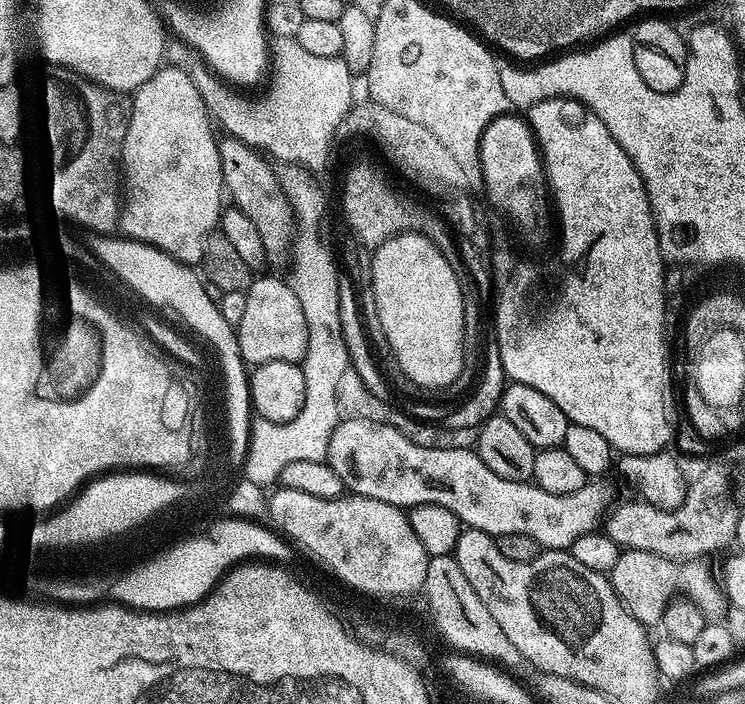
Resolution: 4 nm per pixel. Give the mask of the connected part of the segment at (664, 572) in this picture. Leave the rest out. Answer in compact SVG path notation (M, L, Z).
M630 548L621 551L618 562L610 573L610 579L616 597L624 603L625 610L639 624L656 626L660 623L661 614L679 596L687 598L705 614L711 614L718 611L720 607L725 607L726 600L717 577L715 580L706 569L695 568L696 566L692 562L671 560L665 556L650 554L646 550Z

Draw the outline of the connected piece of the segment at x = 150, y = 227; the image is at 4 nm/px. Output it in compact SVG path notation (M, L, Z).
M161 66L158 71L143 85L141 88L135 89L134 97L130 102L130 117L127 119L127 128L124 131L122 147L124 147L124 160L122 156L122 172L126 177L126 203L122 208L122 228L124 224L124 232L128 236L133 236L133 241L139 242L141 245L152 245L167 256L171 256L174 260L179 260L181 264L196 266L204 259L204 241L208 239L210 233L219 225L222 215L222 203L220 199L226 196L223 180L222 162L220 161L220 145L218 137L212 133L212 124L214 128L214 120L210 115L208 103L204 100L204 92L199 88L186 73L180 68L168 68Z

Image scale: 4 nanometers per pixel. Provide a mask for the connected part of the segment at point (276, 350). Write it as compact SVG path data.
M261 275L253 279L246 289L246 310L242 313L242 322L235 325L236 341L240 347L240 357L245 365L255 366L266 362L290 362L300 364L306 354L306 318L302 315L302 306L294 298L287 279Z

